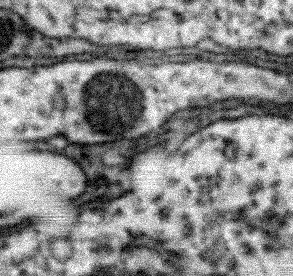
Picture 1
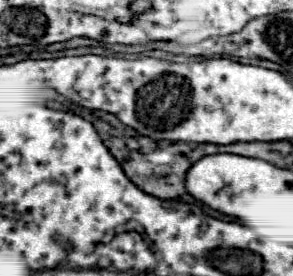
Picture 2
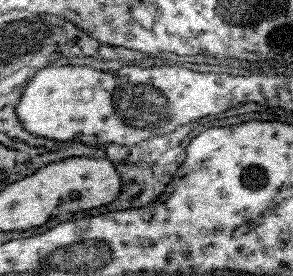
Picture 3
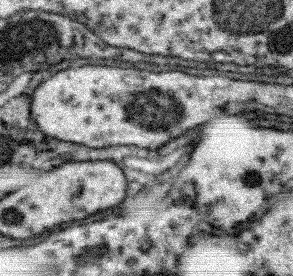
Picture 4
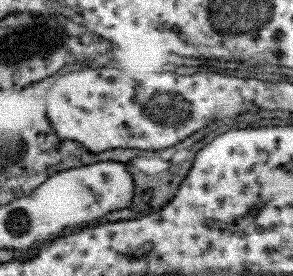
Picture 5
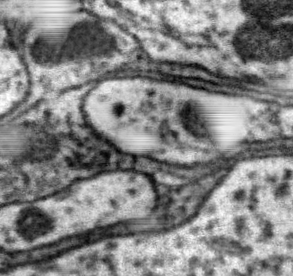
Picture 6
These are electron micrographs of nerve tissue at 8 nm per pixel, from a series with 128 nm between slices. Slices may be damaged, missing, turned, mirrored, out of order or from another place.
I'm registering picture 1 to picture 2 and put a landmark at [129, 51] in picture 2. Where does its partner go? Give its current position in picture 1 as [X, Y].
[156, 58]

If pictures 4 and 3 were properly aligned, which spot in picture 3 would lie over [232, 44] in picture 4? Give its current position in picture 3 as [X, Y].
[232, 44]

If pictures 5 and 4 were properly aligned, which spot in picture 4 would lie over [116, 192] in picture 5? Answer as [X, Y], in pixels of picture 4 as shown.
[113, 194]

